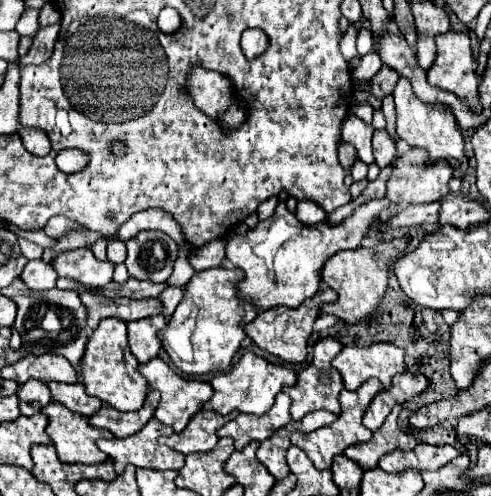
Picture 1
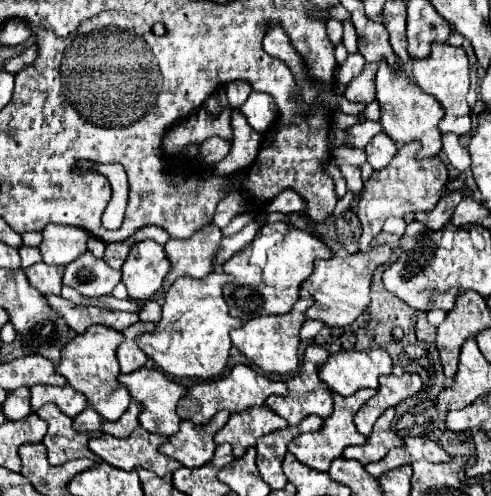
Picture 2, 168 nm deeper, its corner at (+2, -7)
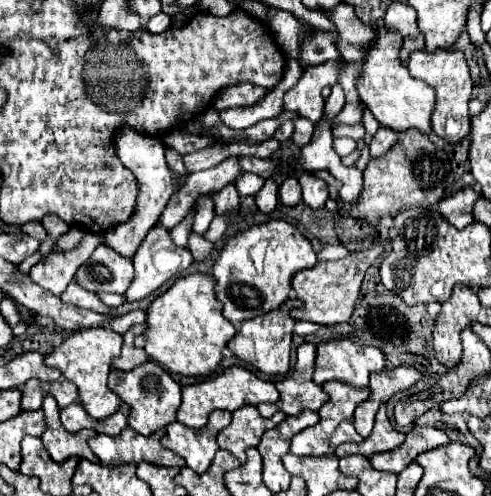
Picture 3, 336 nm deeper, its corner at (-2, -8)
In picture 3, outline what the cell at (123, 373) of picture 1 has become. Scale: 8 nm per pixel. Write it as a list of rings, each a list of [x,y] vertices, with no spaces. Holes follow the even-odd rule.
[[[100,326],[100,328],[88,328],[88,330],[70,334],[58,348],[54,348],[46,356],[46,364],[50,368],[58,368],[66,380],[78,386],[80,404],[96,420],[104,420],[120,410],[120,404],[122,404],[120,396],[116,396],[108,388],[108,374],[112,370],[112,360],[120,356],[120,348],[122,348],[122,336],[110,328]]]

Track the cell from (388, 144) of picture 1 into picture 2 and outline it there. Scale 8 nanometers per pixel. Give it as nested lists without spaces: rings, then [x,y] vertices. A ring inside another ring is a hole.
[[[378,133],[376,137],[372,137],[372,141],[366,145],[366,155],[368,155],[368,163],[374,169],[382,169],[386,167],[392,157],[396,155],[398,147],[396,143],[386,135],[386,133]]]

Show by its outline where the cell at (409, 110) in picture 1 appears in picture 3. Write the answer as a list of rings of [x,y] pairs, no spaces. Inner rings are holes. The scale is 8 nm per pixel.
[[[376,30],[376,32],[378,32],[378,38],[374,46],[368,50],[368,56],[364,58],[364,72],[360,74],[360,80],[358,80],[358,92],[364,106],[374,114],[380,126],[392,128],[396,132],[416,128],[422,134],[430,136],[432,134],[430,116],[436,106],[436,94],[428,84],[412,78],[408,68],[402,66],[400,34],[394,30]]]

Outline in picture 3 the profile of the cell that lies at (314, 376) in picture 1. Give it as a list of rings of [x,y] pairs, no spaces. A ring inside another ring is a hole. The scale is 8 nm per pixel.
[[[302,344],[298,346],[296,356],[298,360],[290,376],[276,384],[280,392],[280,400],[274,404],[268,404],[268,402],[258,404],[258,412],[262,412],[264,418],[270,418],[276,412],[284,412],[288,416],[298,416],[304,410],[318,412],[322,404],[328,402],[328,394],[322,392],[322,386],[316,386],[312,380],[316,346]]]

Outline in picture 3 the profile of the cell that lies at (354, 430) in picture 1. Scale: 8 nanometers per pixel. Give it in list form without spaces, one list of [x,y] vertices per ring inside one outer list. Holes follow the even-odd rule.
[[[324,384],[324,392],[330,396],[330,400],[320,408],[318,416],[320,422],[316,426],[310,426],[302,432],[298,432],[292,438],[292,448],[290,452],[296,456],[332,456],[334,448],[342,442],[362,442],[362,436],[354,430],[354,410],[358,404],[370,398],[368,388],[348,388],[348,384]]]

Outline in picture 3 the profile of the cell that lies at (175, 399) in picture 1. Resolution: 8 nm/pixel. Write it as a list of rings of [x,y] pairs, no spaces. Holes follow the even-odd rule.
[[[144,362],[142,366],[122,372],[122,370],[112,370],[108,378],[108,386],[112,392],[116,392],[122,402],[130,406],[130,418],[128,424],[136,432],[150,436],[156,430],[164,428],[166,424],[172,424],[176,420],[176,412],[180,408],[180,386],[166,374],[156,362]]]

